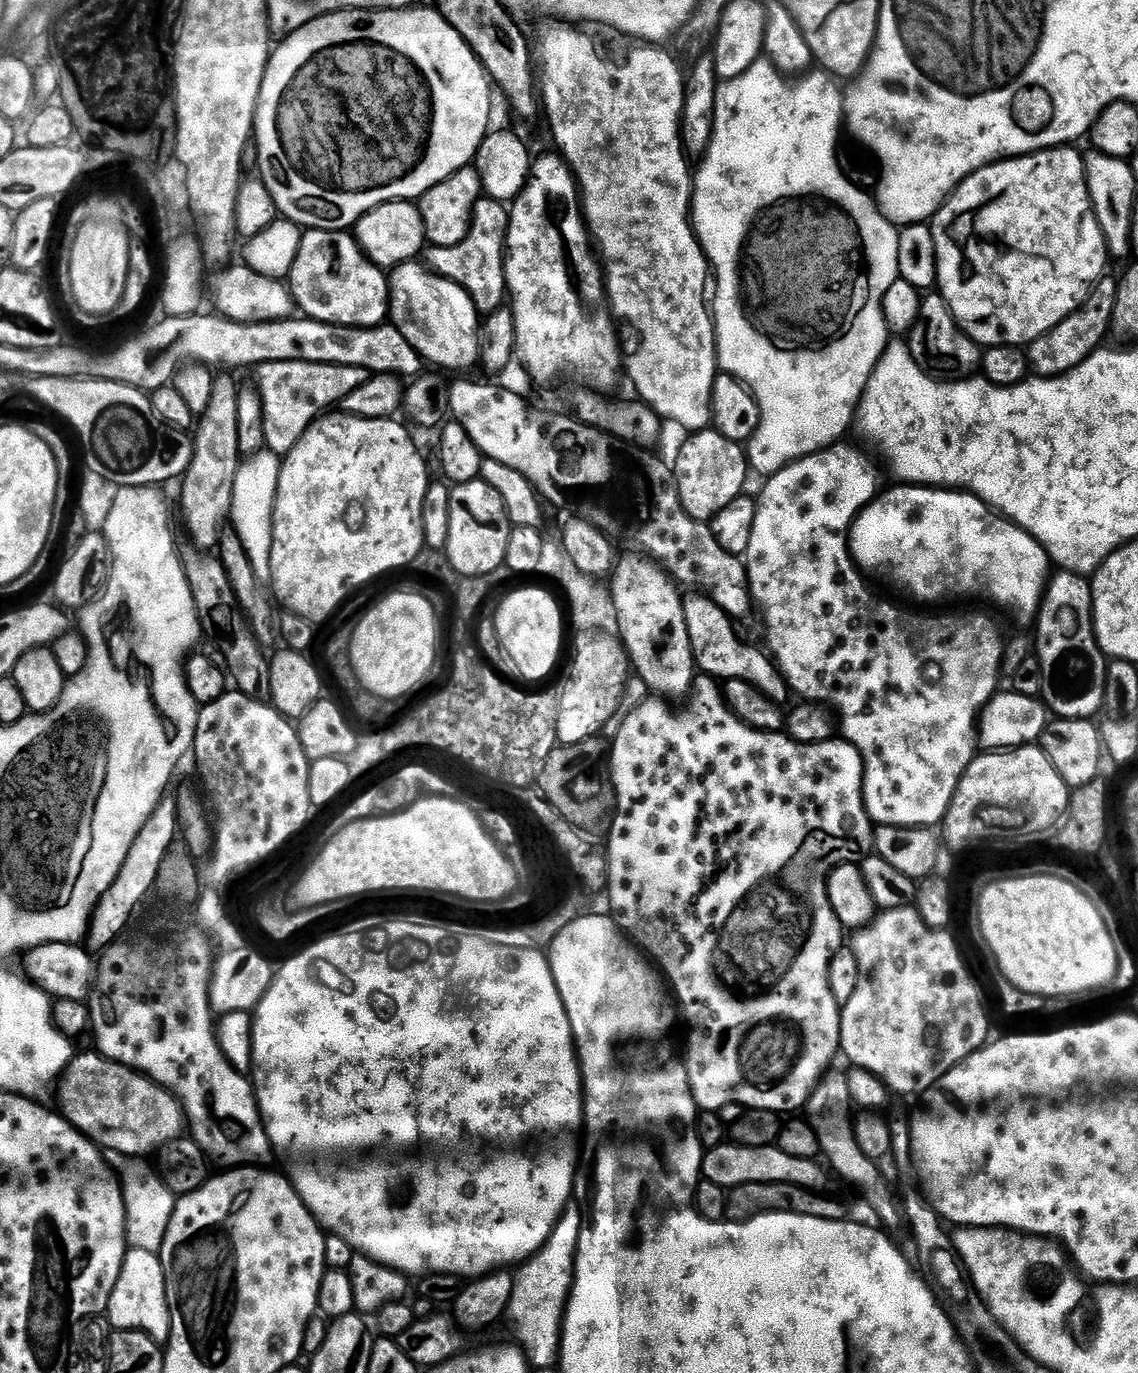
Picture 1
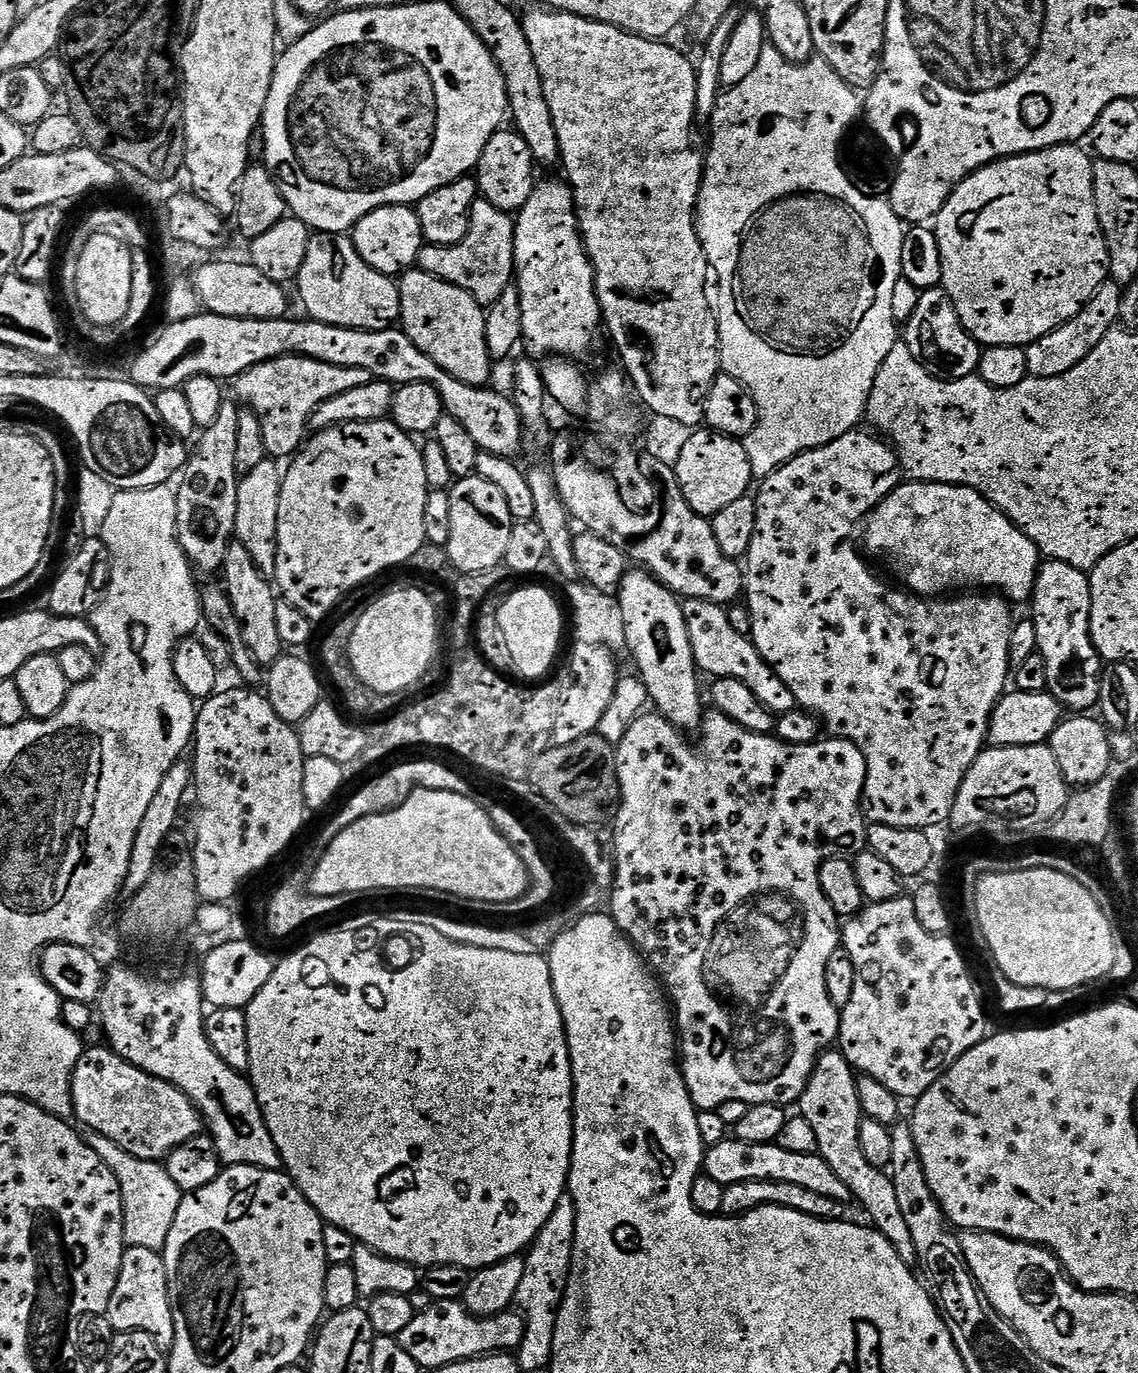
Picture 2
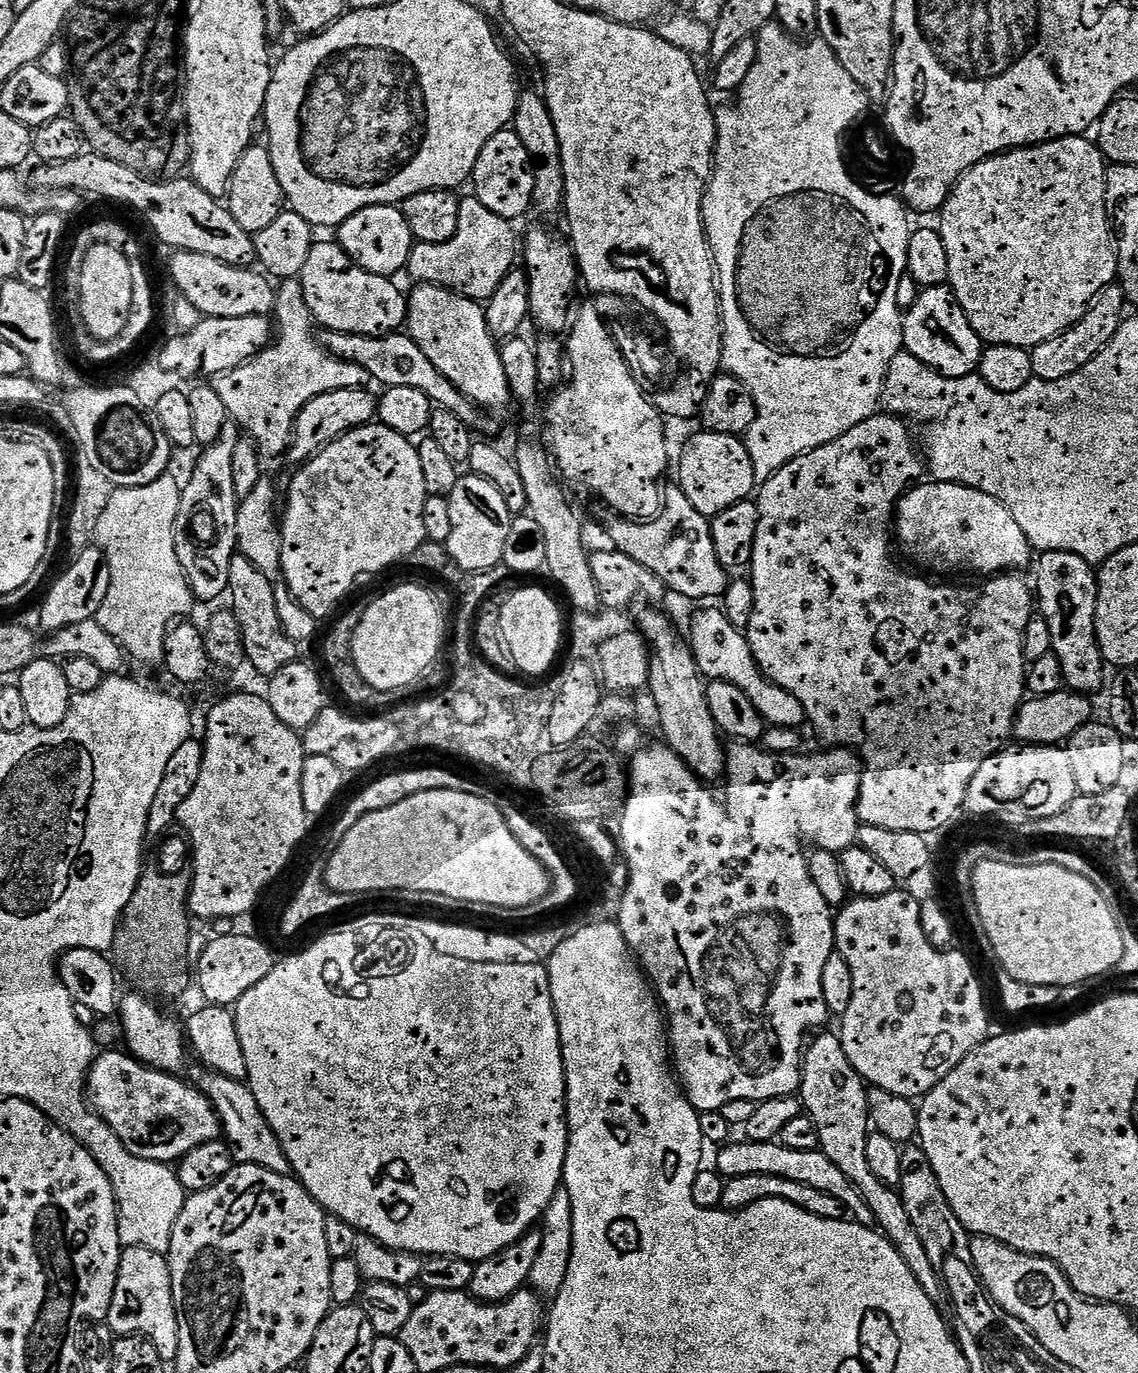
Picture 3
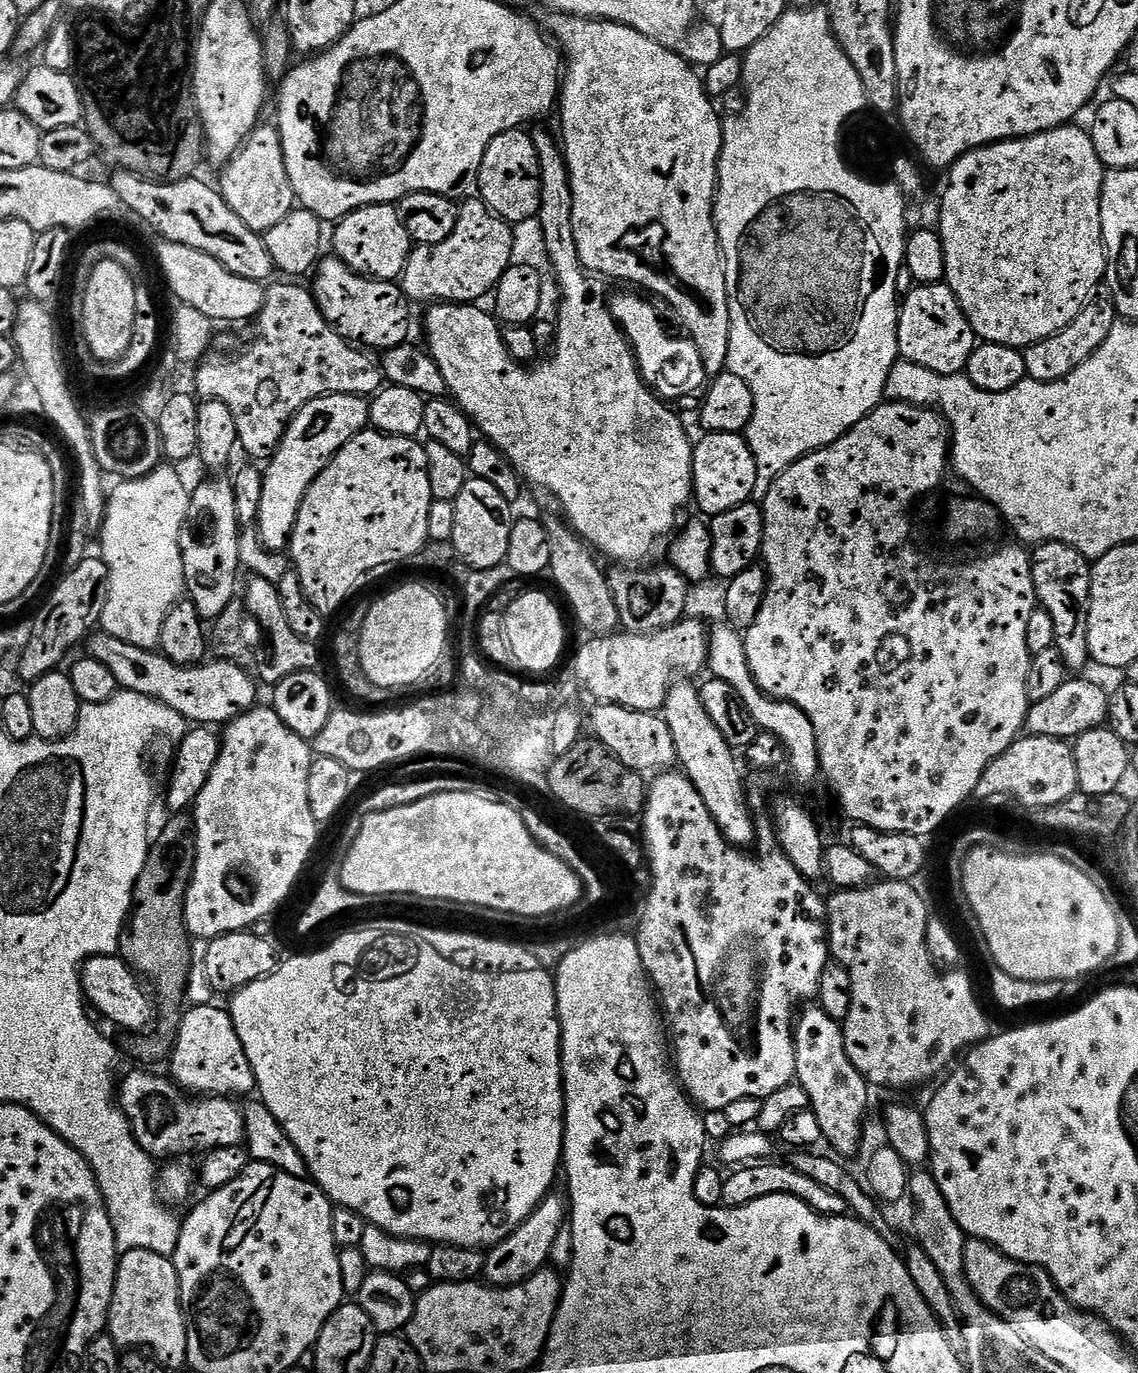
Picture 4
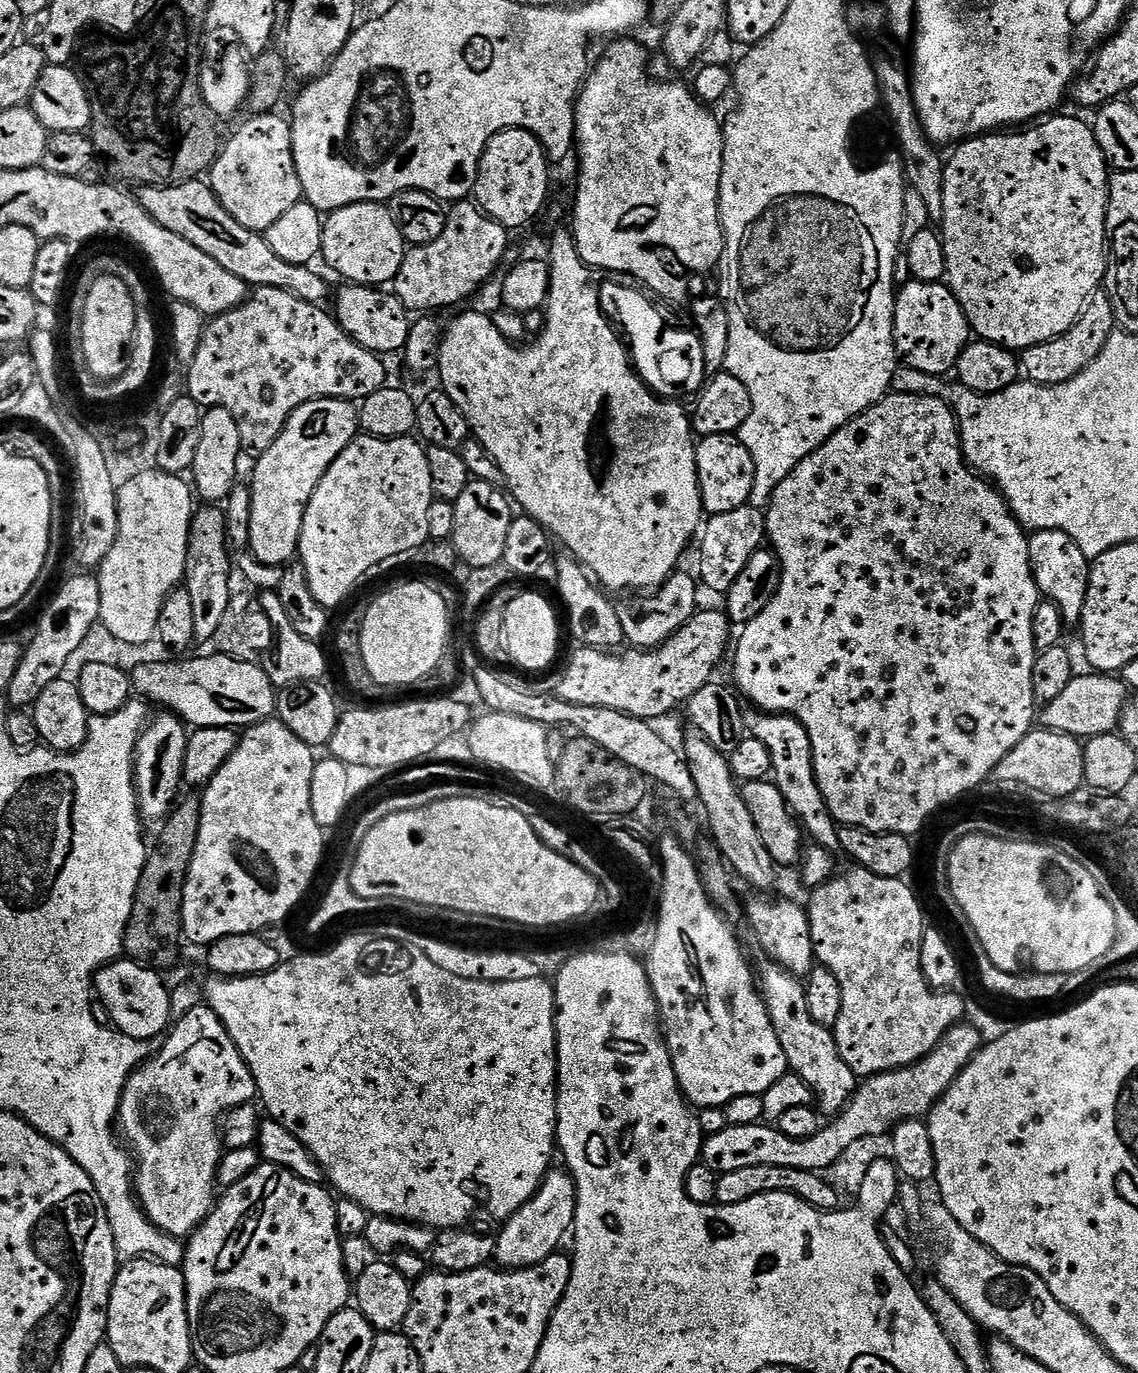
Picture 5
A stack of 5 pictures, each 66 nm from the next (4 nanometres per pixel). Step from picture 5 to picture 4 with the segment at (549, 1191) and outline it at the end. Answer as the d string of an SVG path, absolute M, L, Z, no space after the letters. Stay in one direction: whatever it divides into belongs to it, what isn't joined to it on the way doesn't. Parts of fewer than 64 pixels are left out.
M549 1194L544 1197L536 1209L518 1226L518 1230L511 1232L502 1242L487 1249L484 1258L483 1279L493 1288L509 1288L534 1273L540 1271L549 1263L554 1248L554 1238L558 1238L558 1230L566 1224L566 1200L563 1195Z

